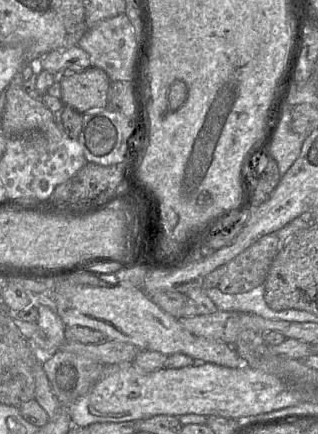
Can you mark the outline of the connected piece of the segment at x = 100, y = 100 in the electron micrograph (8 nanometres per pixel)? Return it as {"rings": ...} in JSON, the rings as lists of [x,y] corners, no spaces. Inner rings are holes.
{"rings":[[[98,67],[64,76],[60,81],[61,100],[64,106],[82,114],[92,108],[108,108],[111,83],[107,73]]]}

